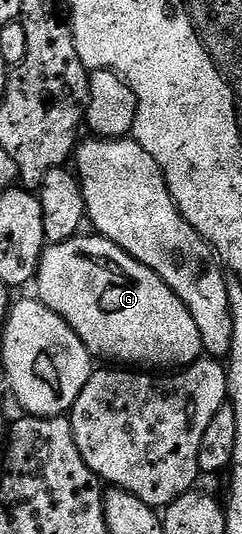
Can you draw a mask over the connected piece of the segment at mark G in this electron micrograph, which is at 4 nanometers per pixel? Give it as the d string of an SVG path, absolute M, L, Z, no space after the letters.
M80 234L60 244L48 244L39 263L38 299L69 322L91 352L111 366L126 366L131 370L182 370L191 367L204 355L201 334L193 314L149 266L133 259L106 237L98 234Z

